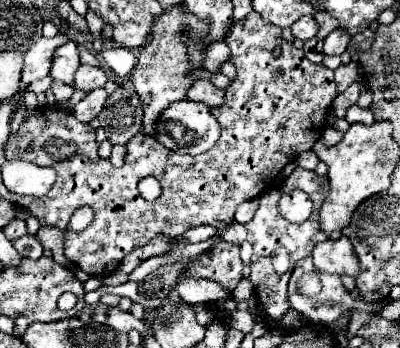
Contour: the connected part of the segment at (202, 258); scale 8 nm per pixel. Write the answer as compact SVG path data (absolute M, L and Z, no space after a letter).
M220 240L210 250L192 260L192 264L188 264L184 272L192 278L216 280L224 288L228 288L228 292L232 292L242 280L242 270L244 262L240 258L240 246Z

